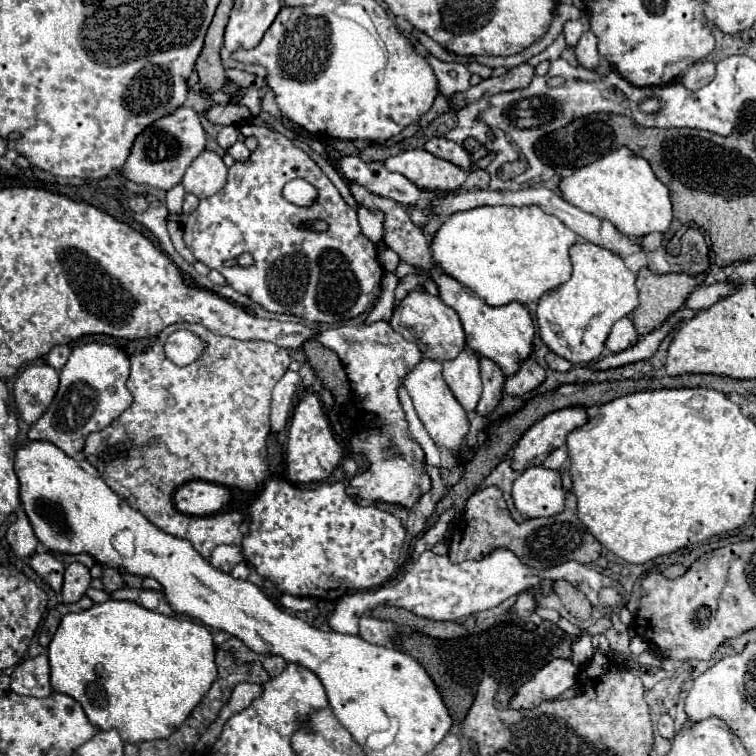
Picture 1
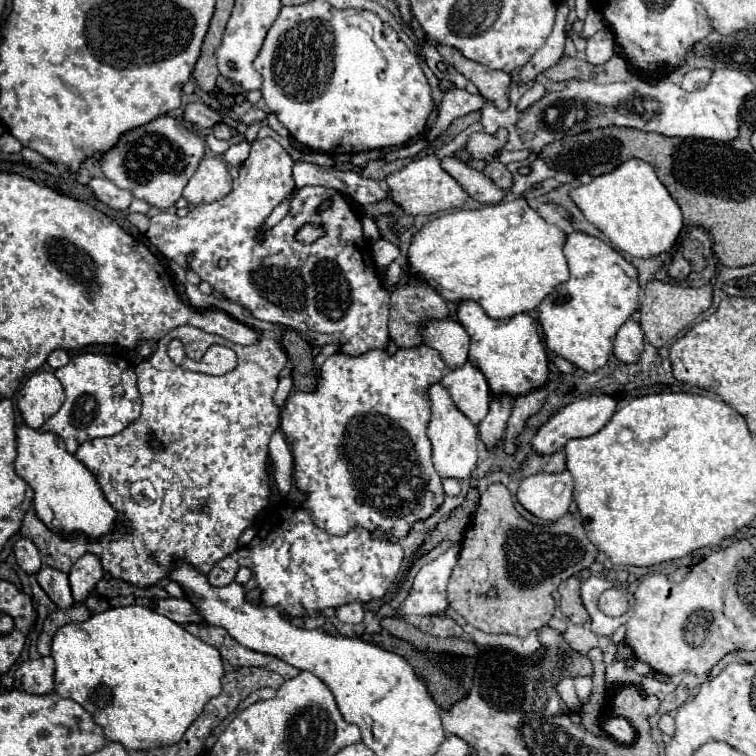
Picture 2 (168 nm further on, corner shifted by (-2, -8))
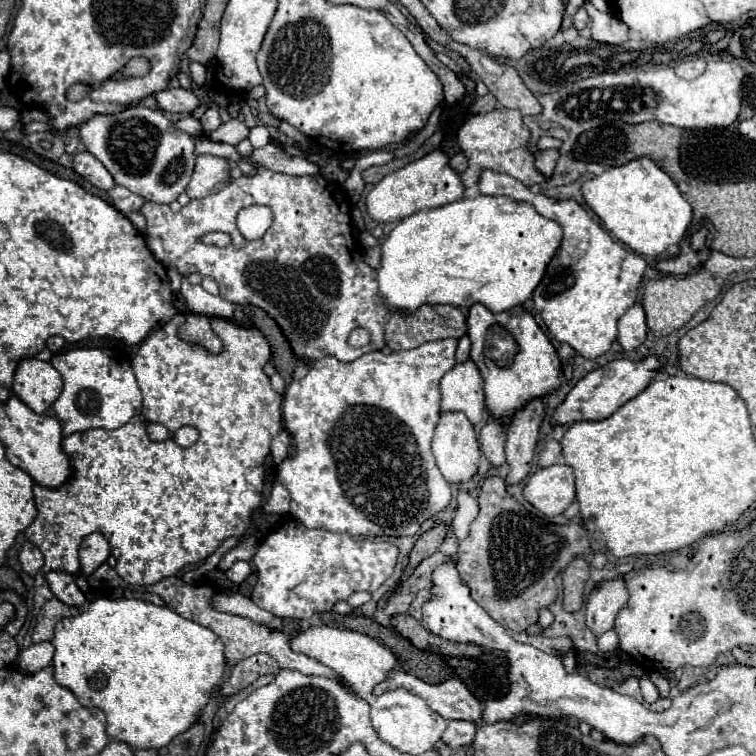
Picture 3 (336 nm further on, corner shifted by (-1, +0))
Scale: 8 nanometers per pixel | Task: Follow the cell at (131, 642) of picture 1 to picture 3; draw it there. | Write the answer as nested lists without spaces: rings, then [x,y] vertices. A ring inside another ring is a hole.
[[[96,598],[92,602],[88,602],[86,610],[78,616],[72,618],[62,618],[56,624],[56,632],[52,638],[52,644],[56,648],[54,652],[54,678],[58,684],[70,688],[76,698],[80,700],[82,706],[96,706],[106,714],[106,734],[112,740],[118,742],[126,742],[130,748],[134,750],[142,750],[142,748],[164,748],[172,742],[172,738],[176,738],[178,734],[186,732],[198,718],[202,708],[210,702],[212,690],[218,684],[218,680],[224,674],[226,668],[226,658],[224,658],[224,644],[222,640],[206,626],[192,622],[188,618],[182,618],[180,614],[176,614],[174,610],[170,610],[168,606],[156,606],[150,602],[142,602],[142,600],[128,600],[128,598],[120,598],[120,600],[112,600],[112,598]]]

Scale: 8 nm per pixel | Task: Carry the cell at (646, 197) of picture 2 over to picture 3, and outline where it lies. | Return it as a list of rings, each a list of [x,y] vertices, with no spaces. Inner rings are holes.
[[[636,158],[586,180],[582,194],[604,226],[642,256],[660,256],[670,244],[678,244],[692,222],[692,206],[682,198],[672,178],[650,158]]]

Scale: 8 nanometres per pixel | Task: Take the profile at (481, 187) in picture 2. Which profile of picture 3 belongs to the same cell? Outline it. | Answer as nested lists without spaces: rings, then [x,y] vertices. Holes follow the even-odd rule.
[[[492,170],[482,172],[478,186],[486,196],[508,196],[512,200],[528,202],[544,218],[560,224],[564,236],[544,278],[532,294],[534,308],[542,316],[548,332],[558,342],[570,344],[584,358],[598,358],[608,352],[618,334],[618,318],[637,301],[642,274],[646,270],[644,258],[614,242],[598,220],[592,218],[574,198],[554,200],[544,194],[534,194],[532,188],[512,176]]]

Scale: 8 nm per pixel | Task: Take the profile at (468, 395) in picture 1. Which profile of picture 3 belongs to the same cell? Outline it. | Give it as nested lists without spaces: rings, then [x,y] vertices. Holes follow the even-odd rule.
[[[472,360],[456,364],[440,382],[442,412],[464,412],[472,424],[482,420],[484,390],[482,376]]]

